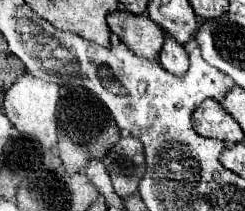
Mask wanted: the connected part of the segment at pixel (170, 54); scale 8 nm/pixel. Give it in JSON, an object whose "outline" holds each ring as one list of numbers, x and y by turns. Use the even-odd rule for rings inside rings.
{"outline":[[165,32,165,42,163,48,159,52,159,62,165,70,173,72,173,74,183,74,189,68,189,56,185,52,185,46,179,44,171,34]]}

